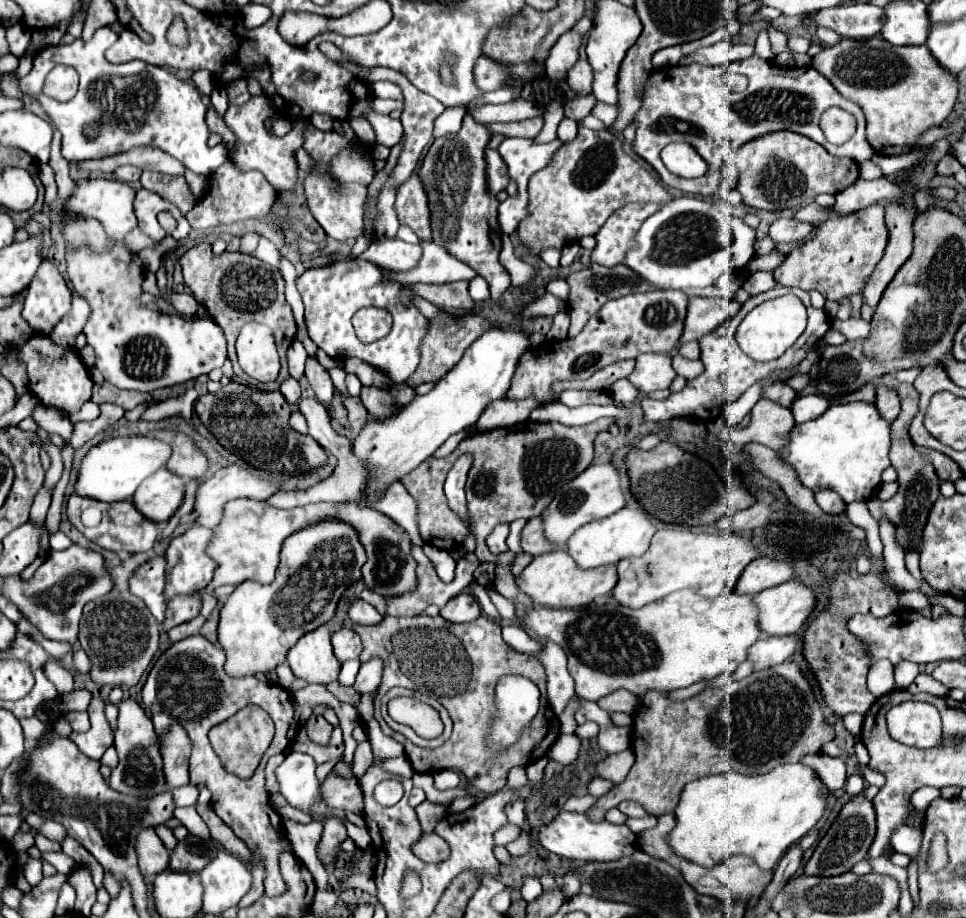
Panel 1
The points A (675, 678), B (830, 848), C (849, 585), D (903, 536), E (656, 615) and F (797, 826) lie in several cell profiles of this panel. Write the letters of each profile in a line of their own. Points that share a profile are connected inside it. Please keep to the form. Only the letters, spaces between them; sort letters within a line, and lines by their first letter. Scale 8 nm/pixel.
A E
B
C
D
F

